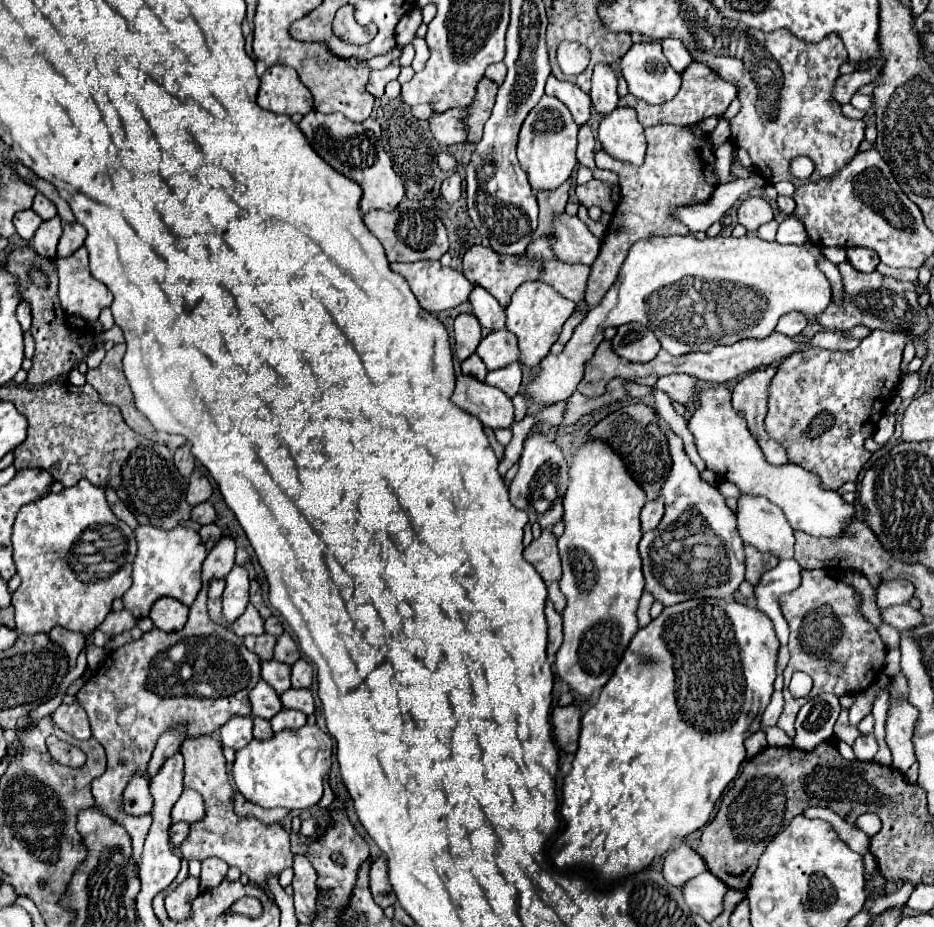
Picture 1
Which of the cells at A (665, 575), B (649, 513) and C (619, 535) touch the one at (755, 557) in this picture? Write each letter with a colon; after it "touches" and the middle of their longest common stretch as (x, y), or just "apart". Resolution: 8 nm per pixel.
A: touches (744, 562)
B: apart
C: apart

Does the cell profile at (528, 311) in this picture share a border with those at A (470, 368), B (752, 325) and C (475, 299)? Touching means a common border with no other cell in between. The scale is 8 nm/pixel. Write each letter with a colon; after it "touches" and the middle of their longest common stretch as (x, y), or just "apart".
A: apart
B: touches (543, 358)
C: touches (505, 317)

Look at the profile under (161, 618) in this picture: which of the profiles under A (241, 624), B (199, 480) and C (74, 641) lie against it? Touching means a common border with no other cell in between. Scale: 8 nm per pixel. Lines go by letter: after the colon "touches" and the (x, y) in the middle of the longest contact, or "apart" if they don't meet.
A: apart
B: apart
C: apart

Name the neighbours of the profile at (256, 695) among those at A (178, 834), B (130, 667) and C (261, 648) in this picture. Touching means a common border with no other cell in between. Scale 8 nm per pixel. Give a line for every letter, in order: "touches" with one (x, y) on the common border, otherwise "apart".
A: apart
B: touches (249, 698)
C: apart

